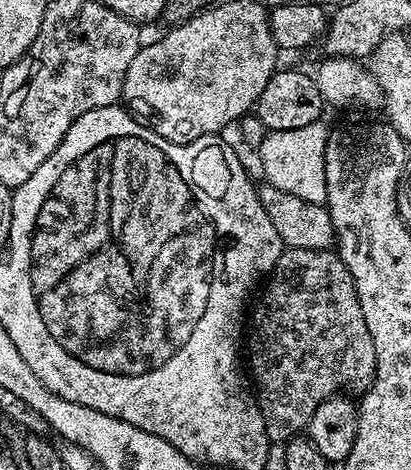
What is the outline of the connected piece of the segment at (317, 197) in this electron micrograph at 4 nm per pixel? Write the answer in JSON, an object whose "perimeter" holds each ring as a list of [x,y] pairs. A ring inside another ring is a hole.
{"perimeter":[[[319,120],[310,123],[310,127],[298,127],[294,131],[265,132],[264,139],[258,146],[260,161],[264,164],[263,180],[276,189],[298,195],[298,199],[324,205],[328,199],[324,156],[330,132],[327,124],[320,129],[324,123]]]}

